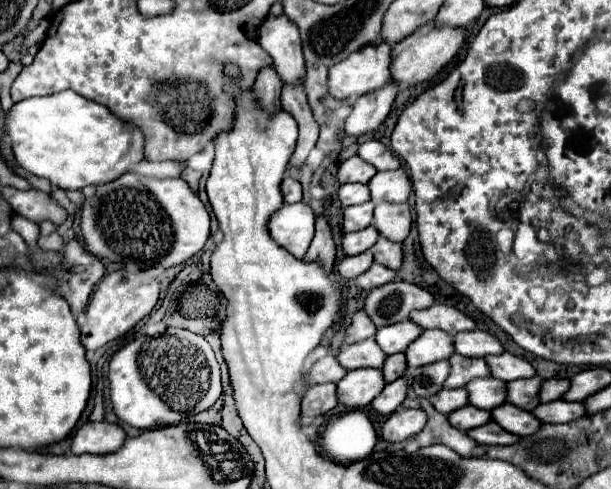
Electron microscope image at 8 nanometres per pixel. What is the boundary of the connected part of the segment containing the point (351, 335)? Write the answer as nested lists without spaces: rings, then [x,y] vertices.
[[[359,310],[353,316],[353,322],[347,328],[345,342],[355,344],[355,342],[361,342],[361,340],[367,340],[367,338],[375,338],[375,332],[377,332],[377,328],[371,322],[371,318],[367,318],[367,314],[363,314],[363,310]]]

